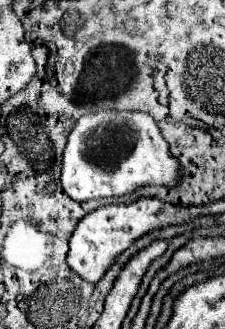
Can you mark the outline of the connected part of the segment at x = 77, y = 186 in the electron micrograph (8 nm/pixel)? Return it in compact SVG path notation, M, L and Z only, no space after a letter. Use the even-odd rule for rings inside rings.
M99 111L85 115L73 127L63 153L61 185L73 201L123 197L139 187L173 187L181 181L181 163L171 155L153 117L147 113Z

